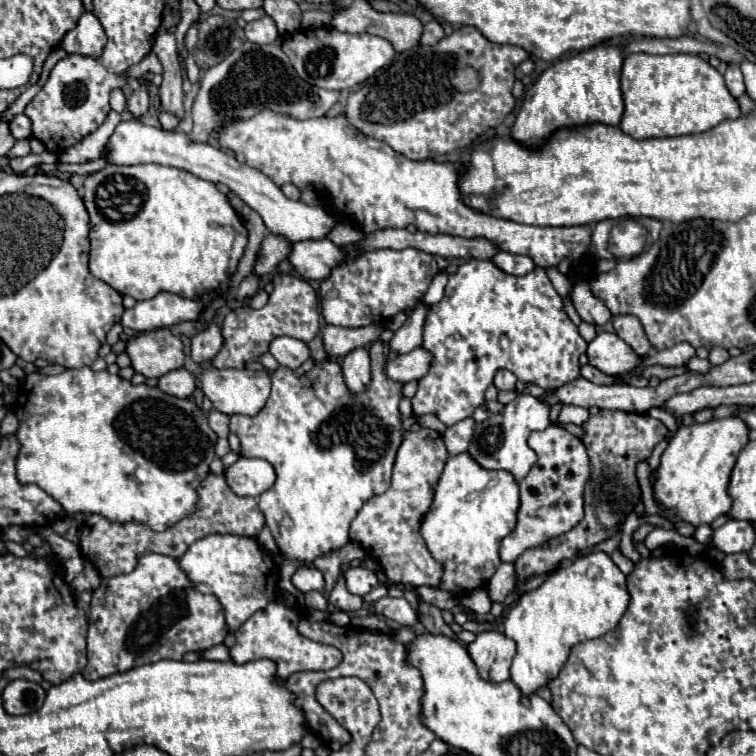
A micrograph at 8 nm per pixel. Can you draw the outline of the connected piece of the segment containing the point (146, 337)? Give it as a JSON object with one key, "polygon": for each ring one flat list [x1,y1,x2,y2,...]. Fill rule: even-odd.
{"polygon":[[170,329,144,331,126,343,132,369,144,377,162,377,184,365,184,349]]}

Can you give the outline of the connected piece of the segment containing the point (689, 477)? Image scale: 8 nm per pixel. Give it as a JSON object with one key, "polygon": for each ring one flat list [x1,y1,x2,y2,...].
{"polygon":[[738,417,712,419,708,423,694,423,680,427,670,439,666,451,660,457,660,465,654,471,652,491,654,501,664,509,668,521,690,523,694,527,708,525,716,517,726,515,732,507,728,497,730,471,738,459,738,453,748,443,748,427]]}

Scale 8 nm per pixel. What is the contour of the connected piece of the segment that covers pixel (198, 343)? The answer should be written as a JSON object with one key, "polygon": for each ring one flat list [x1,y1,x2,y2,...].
{"polygon":[[208,325,204,331,200,331,192,337,192,353,190,353,192,361,198,365,206,365,216,357,220,347,222,347,220,327]]}

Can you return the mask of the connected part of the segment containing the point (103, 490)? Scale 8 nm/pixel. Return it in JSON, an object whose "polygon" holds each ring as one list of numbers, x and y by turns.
{"polygon":[[80,367,80,369,66,369,60,375,42,375,42,373,32,373,26,375,24,383,20,385,18,399,14,403,14,413,18,415,20,429,18,429,18,439,22,443,22,449,18,453,16,461,16,475,20,483,34,483,40,489,44,489,48,495,52,495,66,513,98,513,110,521,118,523,140,523,150,527,152,531,164,531,178,523,180,519,188,517,194,513,196,503,198,503,198,485,204,481,204,477,210,473,210,463,214,461,216,453,216,441,218,435,210,429,208,425,208,413,202,411,194,401,190,399,178,399,174,395,162,393,158,387,148,387,148,385,130,385,128,381,120,379,118,375,110,375,108,371,92,371,90,367]]}

